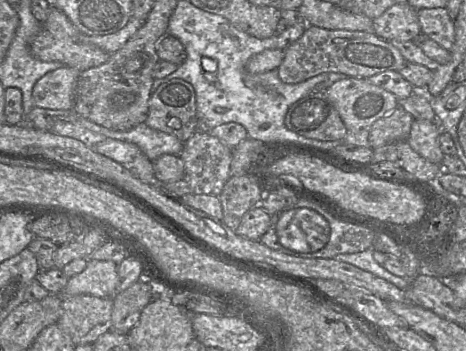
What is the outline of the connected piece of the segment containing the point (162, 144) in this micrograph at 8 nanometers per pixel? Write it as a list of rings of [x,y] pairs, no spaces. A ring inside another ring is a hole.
[[[84,117],[76,118],[78,124],[104,135],[106,138],[126,141],[137,145],[141,152],[152,162],[163,154],[179,155],[183,148],[176,136],[150,128],[146,123],[141,123],[130,130],[111,130],[98,125]]]

